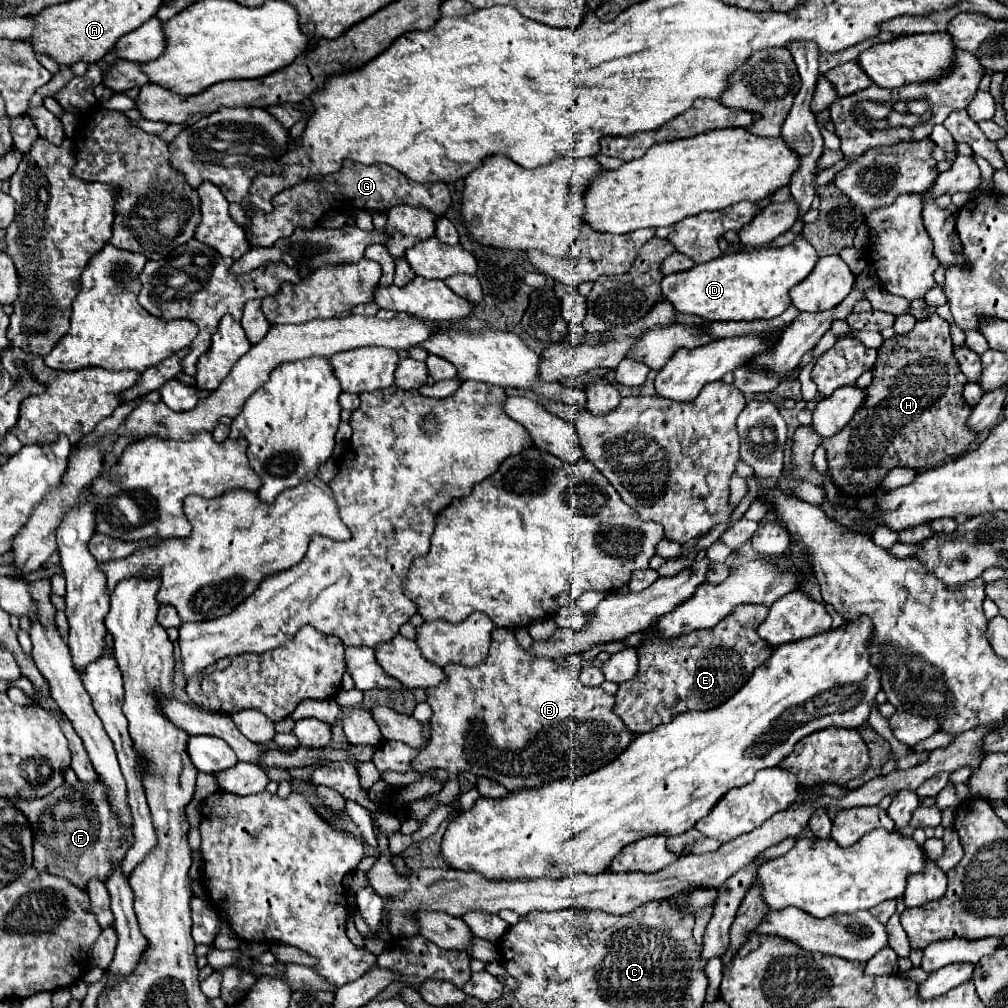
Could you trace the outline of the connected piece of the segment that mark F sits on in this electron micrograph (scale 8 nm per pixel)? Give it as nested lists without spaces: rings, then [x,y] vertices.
[[[97,778],[95,784],[65,782],[45,798],[15,802],[15,808],[27,818],[29,826],[33,826],[33,868],[67,878],[81,890],[87,890],[91,878],[105,882],[131,848],[131,838],[125,834],[127,828],[111,810],[107,786],[101,778]]]

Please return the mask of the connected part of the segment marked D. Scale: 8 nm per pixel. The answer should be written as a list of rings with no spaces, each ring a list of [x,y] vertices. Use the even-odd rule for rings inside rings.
[[[799,236],[799,240],[785,248],[767,250],[741,250],[721,256],[711,262],[695,264],[695,268],[669,274],[661,280],[663,298],[673,304],[681,314],[695,314],[705,322],[729,320],[759,320],[775,318],[791,306],[789,288],[807,278],[815,268],[819,256],[815,248]]]

